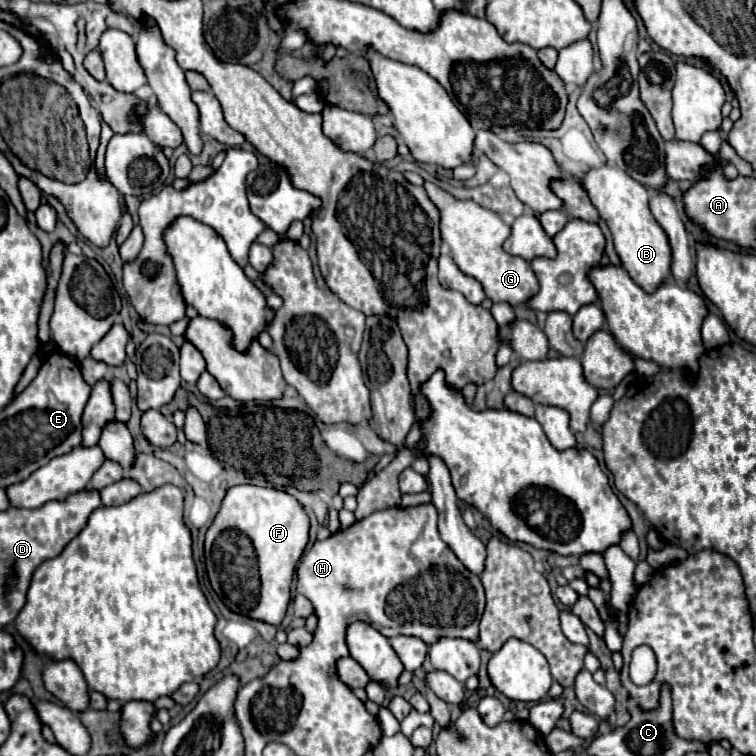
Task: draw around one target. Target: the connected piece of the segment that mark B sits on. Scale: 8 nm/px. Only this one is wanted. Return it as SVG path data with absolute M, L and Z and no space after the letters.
M608 163L602 167L592 167L588 173L584 173L580 179L580 185L588 193L600 217L606 221L614 239L616 253L622 261L622 267L628 271L628 275L632 275L632 279L644 291L652 293L670 275L672 251L662 227L656 223L656 219L650 213L648 189L642 187L624 171L620 171L618 167Z

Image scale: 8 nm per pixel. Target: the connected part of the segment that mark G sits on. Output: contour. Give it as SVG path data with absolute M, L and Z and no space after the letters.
M426 183L424 189L440 211L442 241L450 247L454 263L460 267L460 271L472 275L482 285L486 297L490 297L494 303L506 301L510 305L518 305L528 301L538 291L538 281L530 265L502 249L506 237L510 237L510 227L494 211L480 207L474 201L460 201L434 183Z

